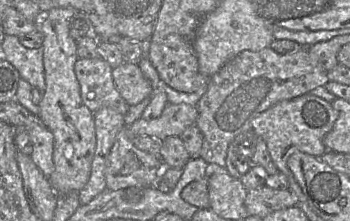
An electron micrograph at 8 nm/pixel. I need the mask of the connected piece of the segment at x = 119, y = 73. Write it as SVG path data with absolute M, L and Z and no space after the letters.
M121 63L113 69L112 76L117 90L129 106L140 103L153 92L151 82L144 76L139 64Z

